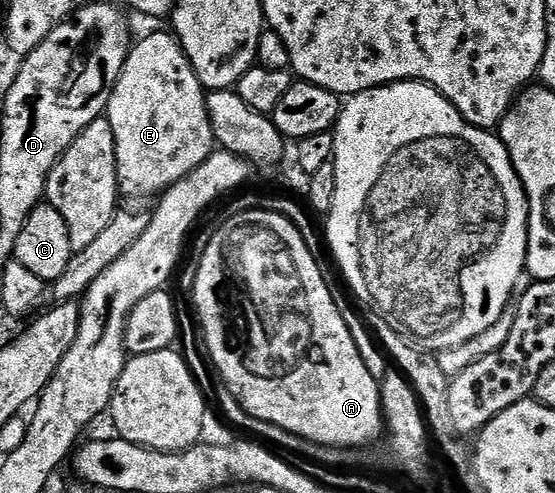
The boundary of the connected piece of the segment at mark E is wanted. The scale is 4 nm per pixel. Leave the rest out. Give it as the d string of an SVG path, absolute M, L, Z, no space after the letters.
M172 32L149 33L137 46L130 48L113 90L104 116L115 139L117 188L120 196L153 197L165 192L192 169L199 167L214 152L215 142L209 116L205 110L206 90L181 50Z

